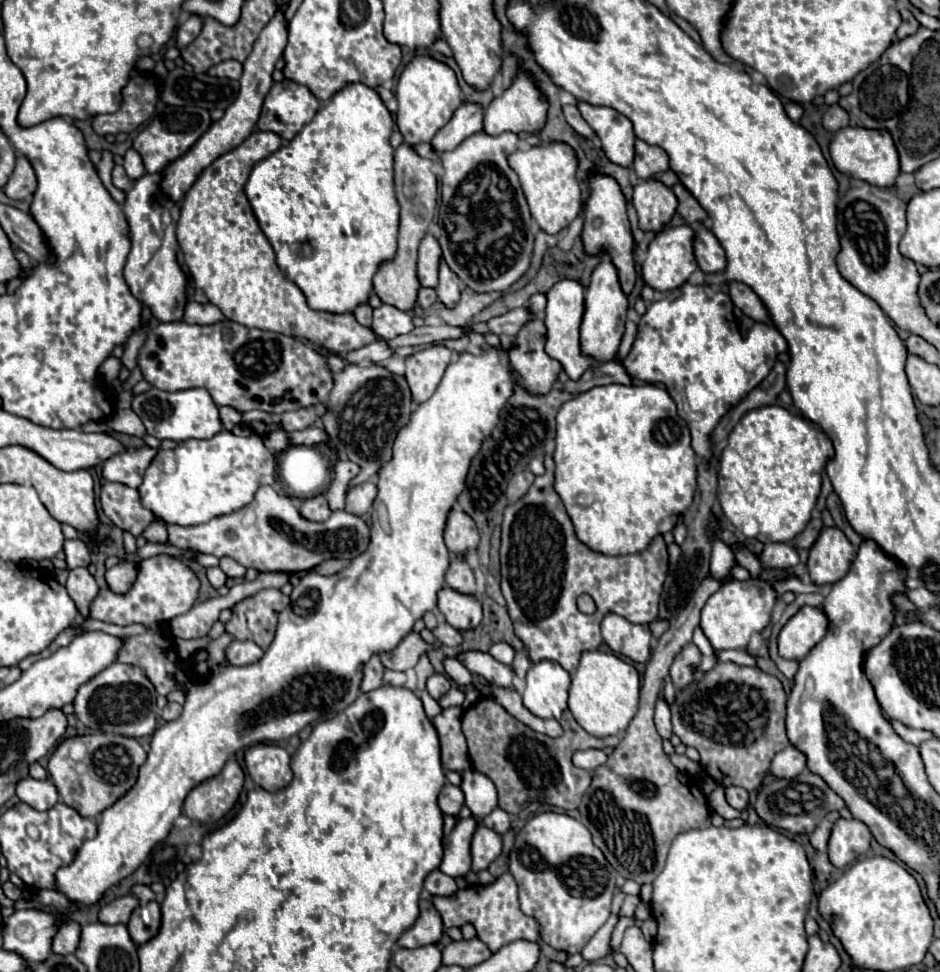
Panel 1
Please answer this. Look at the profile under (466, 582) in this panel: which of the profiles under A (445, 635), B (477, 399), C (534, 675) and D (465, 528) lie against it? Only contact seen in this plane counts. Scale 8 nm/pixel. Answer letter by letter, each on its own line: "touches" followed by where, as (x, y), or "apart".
A: apart
B: touches (446, 571)
C: apart
D: touches (457, 555)

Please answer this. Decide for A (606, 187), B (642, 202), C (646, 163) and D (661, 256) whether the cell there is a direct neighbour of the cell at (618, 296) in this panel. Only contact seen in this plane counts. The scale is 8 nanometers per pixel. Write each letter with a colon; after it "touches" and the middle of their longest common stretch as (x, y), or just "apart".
A: touches (618, 276)
B: apart
C: apart
D: apart

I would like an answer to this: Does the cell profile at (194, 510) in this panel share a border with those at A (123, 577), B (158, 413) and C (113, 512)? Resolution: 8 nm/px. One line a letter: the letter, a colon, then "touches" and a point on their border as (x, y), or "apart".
A: apart
B: touches (200, 438)
C: touches (146, 507)

